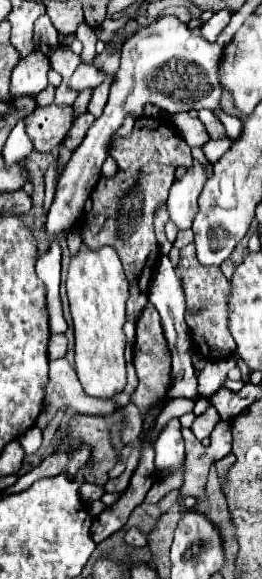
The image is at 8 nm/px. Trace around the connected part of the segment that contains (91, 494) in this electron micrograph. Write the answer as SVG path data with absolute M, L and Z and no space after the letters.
M86 482L81 485L79 490L81 500L84 502L100 500L104 493L105 491L103 486Z

